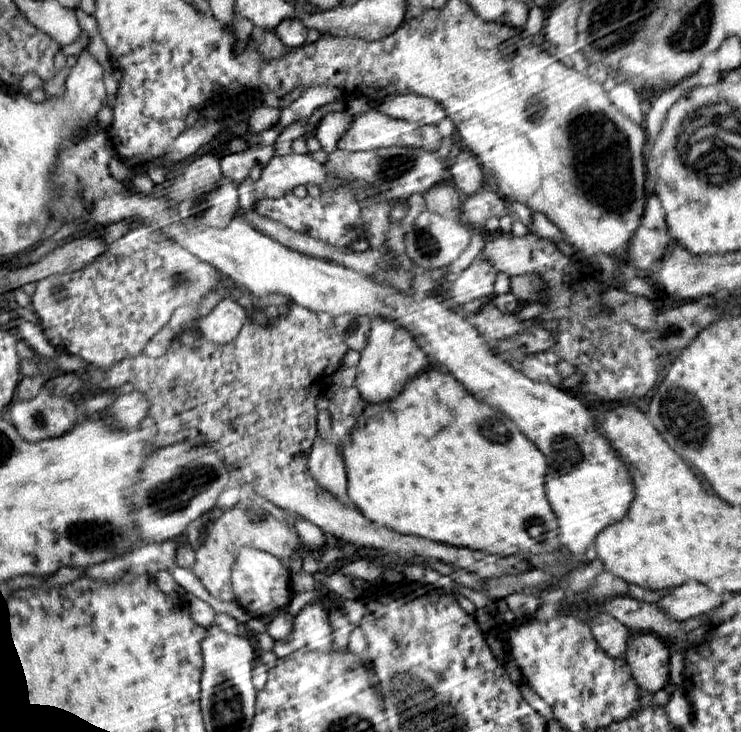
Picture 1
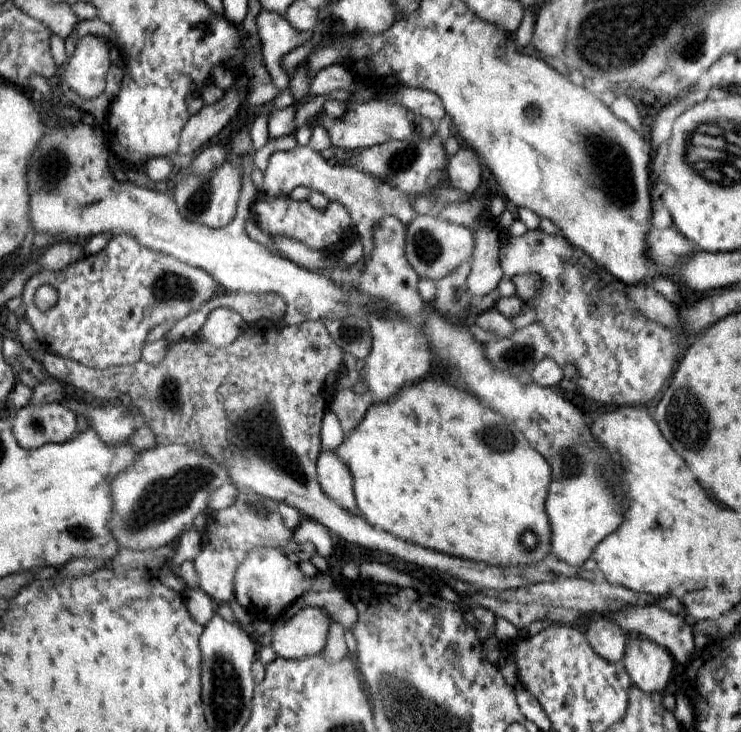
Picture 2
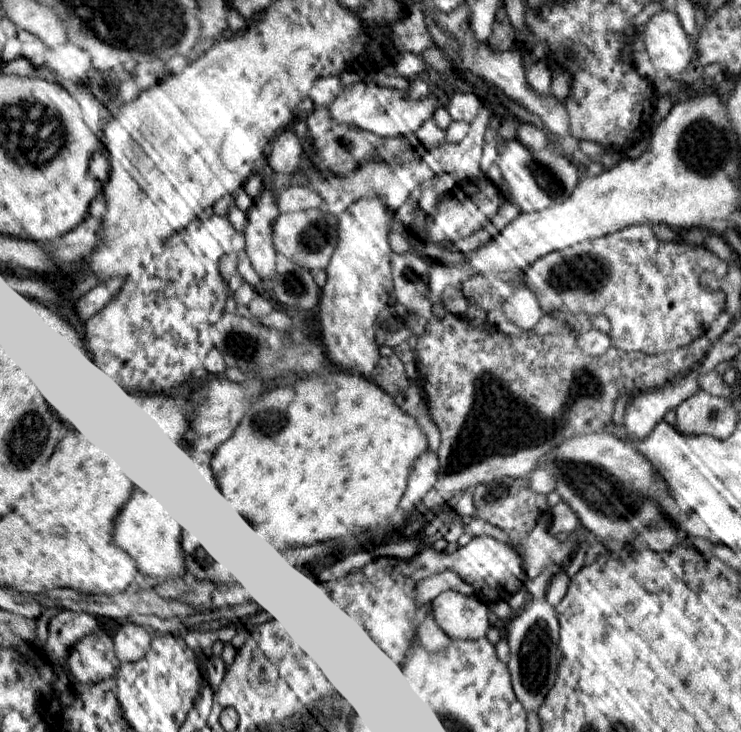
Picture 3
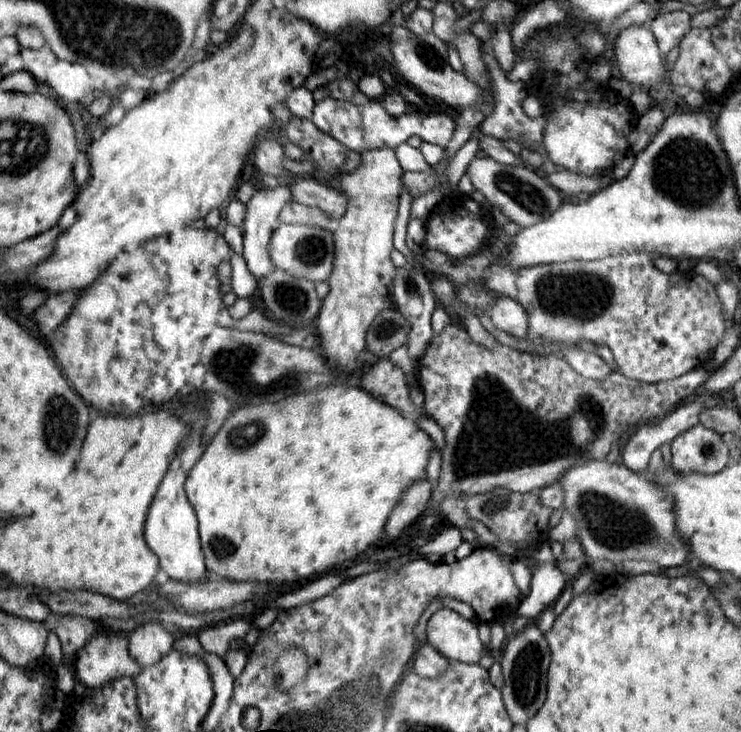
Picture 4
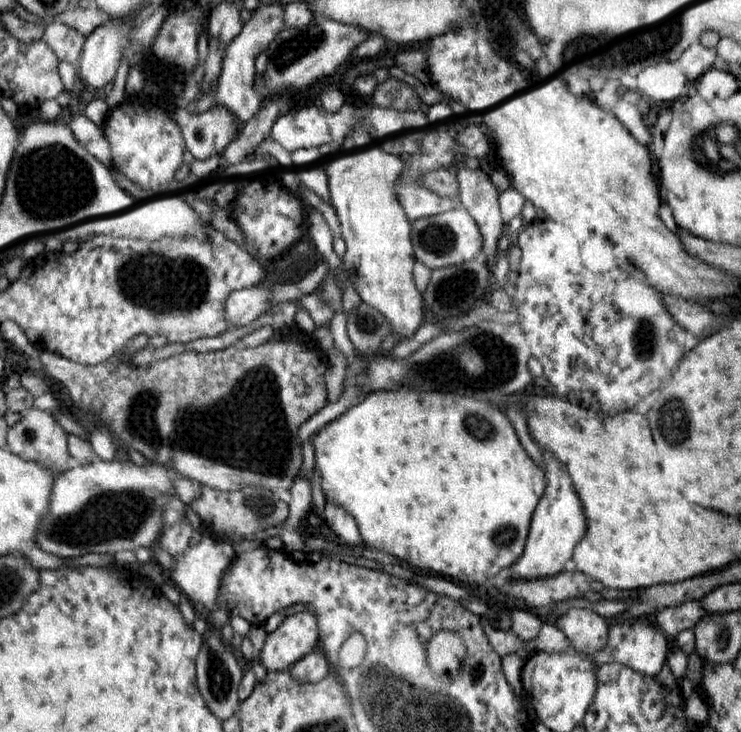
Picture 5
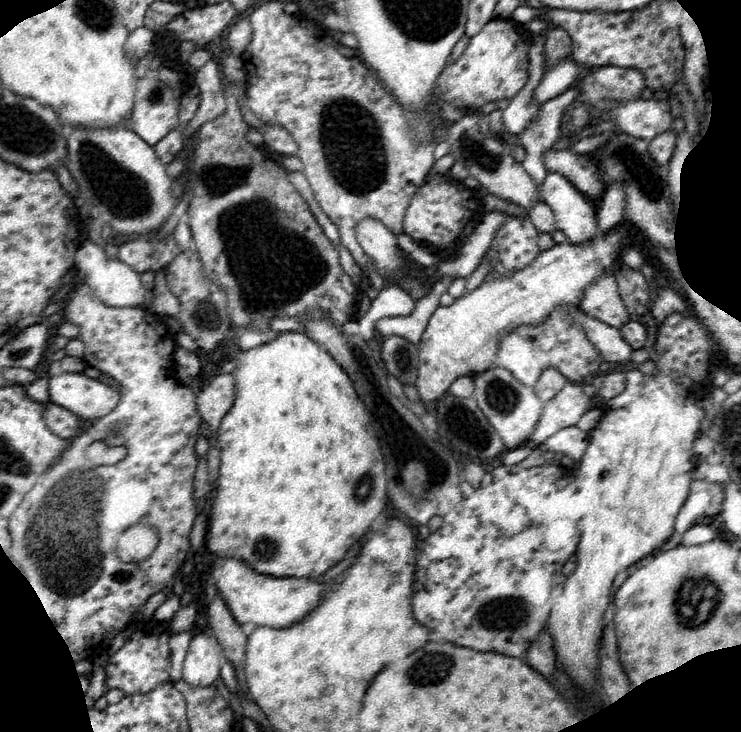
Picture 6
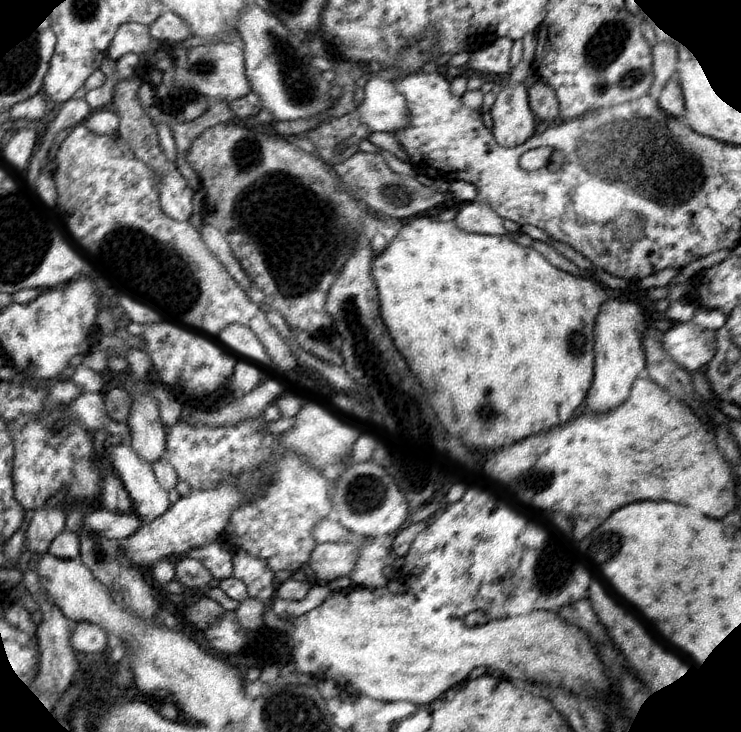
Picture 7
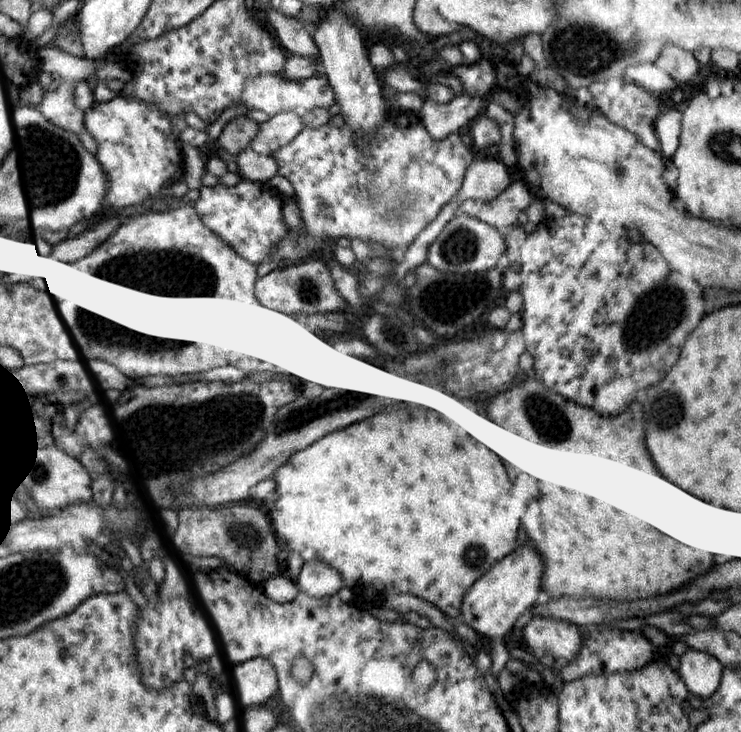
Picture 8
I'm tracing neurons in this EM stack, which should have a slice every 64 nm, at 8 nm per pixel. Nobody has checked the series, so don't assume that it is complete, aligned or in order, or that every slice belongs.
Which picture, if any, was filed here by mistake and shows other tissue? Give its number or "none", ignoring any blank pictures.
none

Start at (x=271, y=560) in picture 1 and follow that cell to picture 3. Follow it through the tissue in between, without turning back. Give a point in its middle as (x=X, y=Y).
(x=289, y=727)

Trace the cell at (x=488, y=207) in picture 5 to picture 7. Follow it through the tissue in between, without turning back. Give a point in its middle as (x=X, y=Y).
(x=331, y=561)

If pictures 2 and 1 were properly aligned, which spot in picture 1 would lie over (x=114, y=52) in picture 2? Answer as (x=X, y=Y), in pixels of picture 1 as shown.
(x=112, y=62)

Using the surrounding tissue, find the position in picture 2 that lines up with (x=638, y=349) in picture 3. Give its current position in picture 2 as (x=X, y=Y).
(x=111, y=366)

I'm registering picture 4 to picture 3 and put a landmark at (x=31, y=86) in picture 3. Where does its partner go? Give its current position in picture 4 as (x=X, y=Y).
(x=25, y=101)

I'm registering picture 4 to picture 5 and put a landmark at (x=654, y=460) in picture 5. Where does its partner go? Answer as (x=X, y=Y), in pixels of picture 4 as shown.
(x=86, y=467)

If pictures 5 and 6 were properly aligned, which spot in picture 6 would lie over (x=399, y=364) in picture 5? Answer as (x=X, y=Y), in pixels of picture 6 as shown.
(x=385, y=395)

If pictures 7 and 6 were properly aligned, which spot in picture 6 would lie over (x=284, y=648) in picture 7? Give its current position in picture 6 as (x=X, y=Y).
(x=679, y=398)

